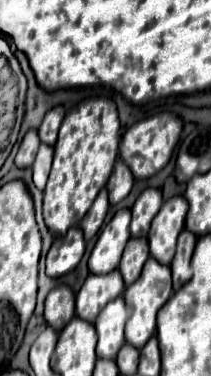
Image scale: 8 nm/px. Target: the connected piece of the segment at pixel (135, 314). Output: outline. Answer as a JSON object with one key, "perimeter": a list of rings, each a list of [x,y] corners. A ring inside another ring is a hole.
{"perimeter":[[[148,259],[140,279],[126,287],[124,291],[124,301],[130,309],[130,317],[126,321],[126,343],[134,345],[136,349],[142,349],[142,345],[146,345],[146,341],[154,335],[156,331],[156,313],[160,311],[160,307],[170,299],[172,295],[172,283],[170,283],[170,269],[166,265],[160,265],[156,259]],[[158,283],[164,283],[164,287],[158,287]]]}

